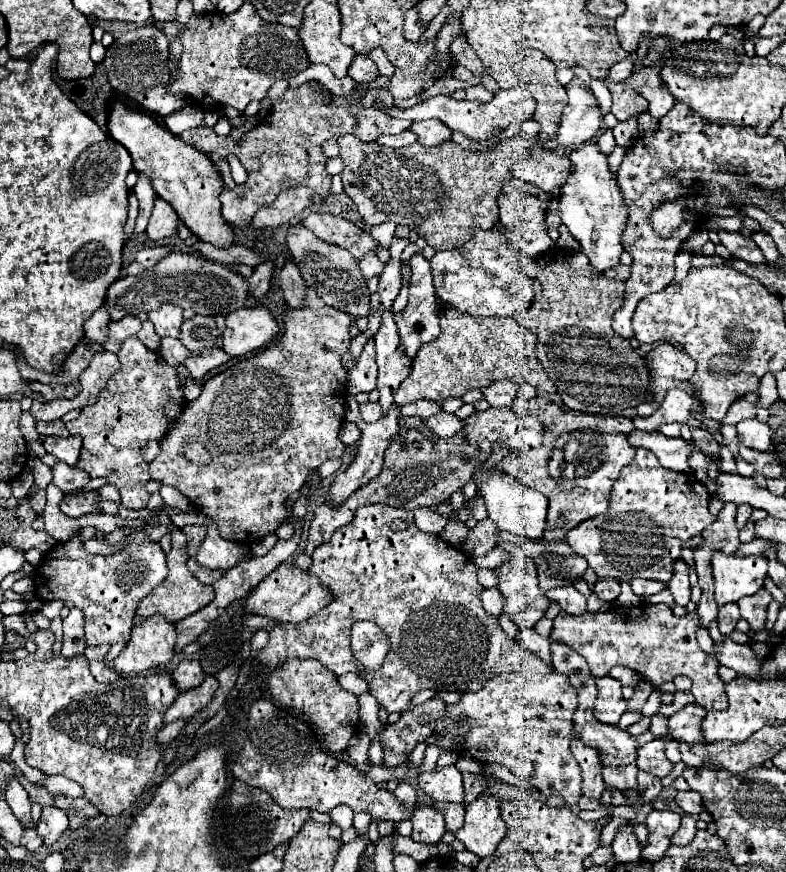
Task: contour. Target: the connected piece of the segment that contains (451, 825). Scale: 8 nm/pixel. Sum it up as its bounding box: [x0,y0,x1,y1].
[432,802,464,832]

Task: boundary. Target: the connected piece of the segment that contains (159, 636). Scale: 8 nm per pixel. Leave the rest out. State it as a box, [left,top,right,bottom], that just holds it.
[112,616,176,674]

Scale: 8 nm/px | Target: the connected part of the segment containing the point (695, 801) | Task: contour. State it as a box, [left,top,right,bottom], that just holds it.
[676,792,702,814]

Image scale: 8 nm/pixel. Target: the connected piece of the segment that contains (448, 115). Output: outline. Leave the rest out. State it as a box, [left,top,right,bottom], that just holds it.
[376,88,536,142]

